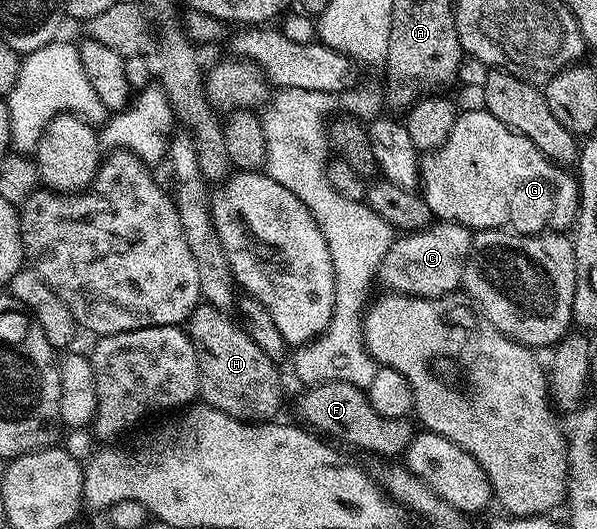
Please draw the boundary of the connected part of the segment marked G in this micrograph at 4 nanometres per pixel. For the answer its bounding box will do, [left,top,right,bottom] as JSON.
[419,109,579,235]

